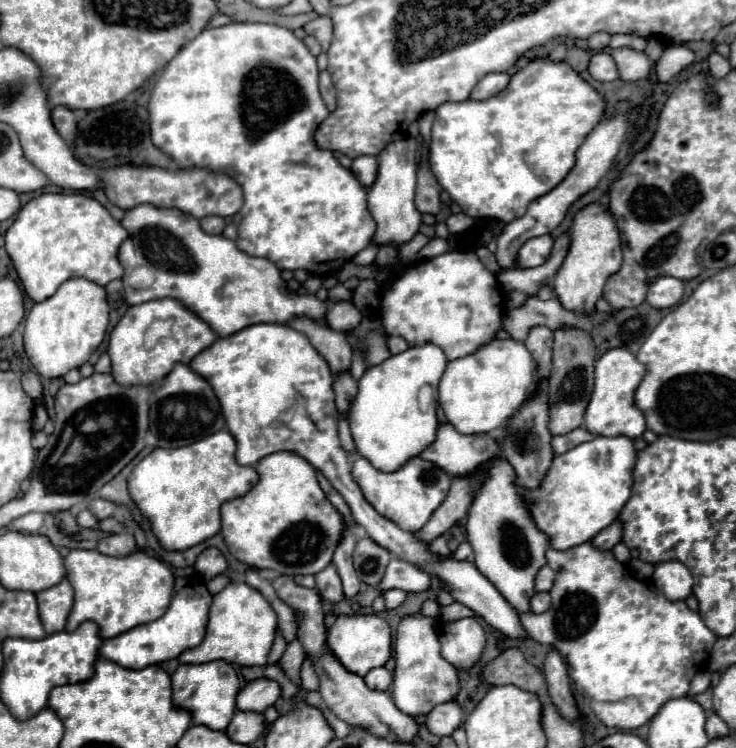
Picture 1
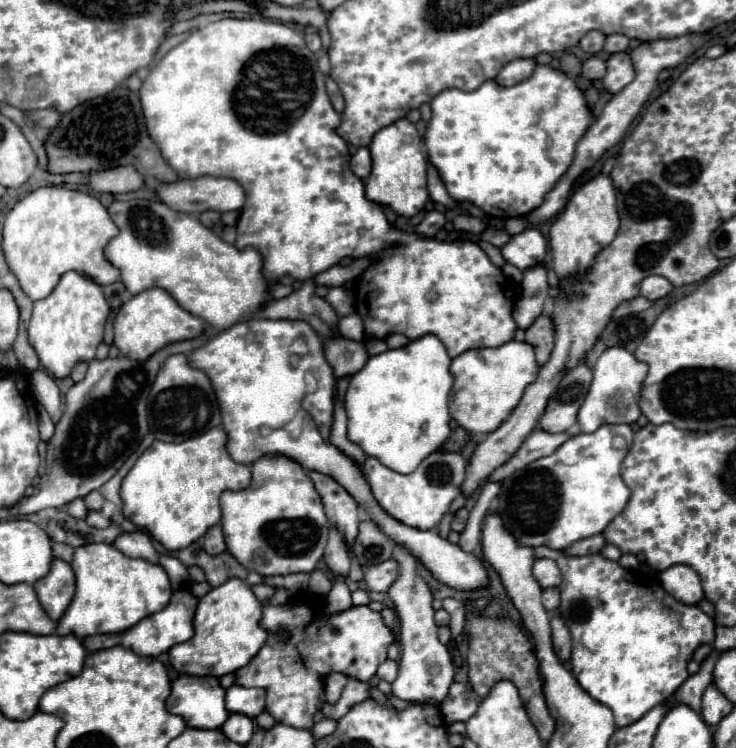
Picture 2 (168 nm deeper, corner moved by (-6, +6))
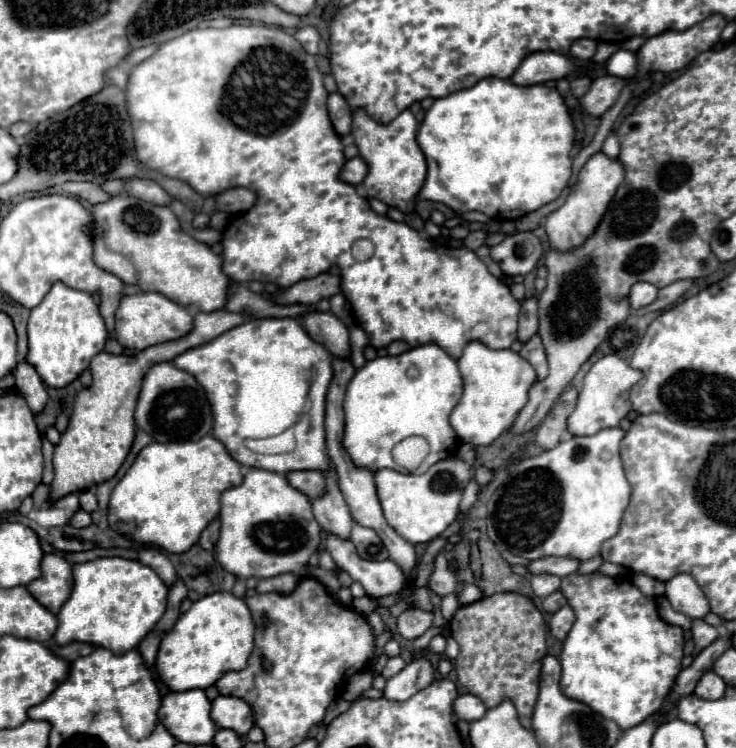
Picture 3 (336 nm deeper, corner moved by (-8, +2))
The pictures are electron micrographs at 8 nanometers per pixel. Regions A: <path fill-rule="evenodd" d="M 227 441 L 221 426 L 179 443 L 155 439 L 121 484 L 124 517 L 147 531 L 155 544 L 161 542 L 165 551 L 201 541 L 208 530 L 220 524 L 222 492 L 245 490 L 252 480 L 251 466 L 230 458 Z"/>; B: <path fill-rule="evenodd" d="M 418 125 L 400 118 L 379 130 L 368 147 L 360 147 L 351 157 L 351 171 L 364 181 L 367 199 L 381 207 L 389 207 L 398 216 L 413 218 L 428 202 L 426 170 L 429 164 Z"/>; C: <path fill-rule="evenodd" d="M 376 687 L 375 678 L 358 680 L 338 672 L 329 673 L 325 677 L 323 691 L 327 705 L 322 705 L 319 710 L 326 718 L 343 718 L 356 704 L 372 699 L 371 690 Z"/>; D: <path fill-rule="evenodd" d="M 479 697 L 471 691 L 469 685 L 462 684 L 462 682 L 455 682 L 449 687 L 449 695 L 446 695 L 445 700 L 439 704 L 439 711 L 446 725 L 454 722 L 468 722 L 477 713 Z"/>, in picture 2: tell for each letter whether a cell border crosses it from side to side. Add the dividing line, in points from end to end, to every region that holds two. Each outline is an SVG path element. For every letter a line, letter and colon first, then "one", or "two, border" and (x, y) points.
A: one
B: two, border (368, 147), (371, 166), (364, 180)
C: two, border (348, 677), (336, 702), (326, 705)
D: one

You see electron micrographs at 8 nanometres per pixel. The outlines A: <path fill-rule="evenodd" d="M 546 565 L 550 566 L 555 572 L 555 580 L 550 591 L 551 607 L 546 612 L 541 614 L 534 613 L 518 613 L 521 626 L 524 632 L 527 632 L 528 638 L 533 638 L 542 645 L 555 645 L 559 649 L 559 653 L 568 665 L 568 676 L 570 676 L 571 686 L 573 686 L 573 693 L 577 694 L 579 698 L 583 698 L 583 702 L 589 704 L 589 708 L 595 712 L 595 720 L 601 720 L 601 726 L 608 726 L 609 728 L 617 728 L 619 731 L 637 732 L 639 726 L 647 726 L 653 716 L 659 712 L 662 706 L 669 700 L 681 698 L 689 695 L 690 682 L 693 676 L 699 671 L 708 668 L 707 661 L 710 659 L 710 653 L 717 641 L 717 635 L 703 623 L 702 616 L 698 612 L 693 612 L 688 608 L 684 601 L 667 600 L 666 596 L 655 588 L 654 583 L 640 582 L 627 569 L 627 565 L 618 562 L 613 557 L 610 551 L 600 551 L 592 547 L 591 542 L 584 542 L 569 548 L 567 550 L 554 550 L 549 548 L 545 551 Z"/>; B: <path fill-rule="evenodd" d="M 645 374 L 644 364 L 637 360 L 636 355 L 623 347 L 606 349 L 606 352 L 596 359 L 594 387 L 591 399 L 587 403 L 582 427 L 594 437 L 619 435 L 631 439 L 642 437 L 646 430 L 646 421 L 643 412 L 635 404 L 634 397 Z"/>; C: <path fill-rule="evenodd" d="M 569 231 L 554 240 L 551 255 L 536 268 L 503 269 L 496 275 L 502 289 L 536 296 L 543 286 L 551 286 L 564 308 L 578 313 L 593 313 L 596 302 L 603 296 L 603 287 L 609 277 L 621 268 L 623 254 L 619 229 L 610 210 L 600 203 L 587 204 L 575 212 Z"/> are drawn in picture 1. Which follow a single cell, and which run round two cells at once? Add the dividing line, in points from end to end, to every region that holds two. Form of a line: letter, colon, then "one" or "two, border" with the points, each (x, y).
A: one
B: one
C: two, border (567, 232), (566, 253), (554, 273), (551, 285)

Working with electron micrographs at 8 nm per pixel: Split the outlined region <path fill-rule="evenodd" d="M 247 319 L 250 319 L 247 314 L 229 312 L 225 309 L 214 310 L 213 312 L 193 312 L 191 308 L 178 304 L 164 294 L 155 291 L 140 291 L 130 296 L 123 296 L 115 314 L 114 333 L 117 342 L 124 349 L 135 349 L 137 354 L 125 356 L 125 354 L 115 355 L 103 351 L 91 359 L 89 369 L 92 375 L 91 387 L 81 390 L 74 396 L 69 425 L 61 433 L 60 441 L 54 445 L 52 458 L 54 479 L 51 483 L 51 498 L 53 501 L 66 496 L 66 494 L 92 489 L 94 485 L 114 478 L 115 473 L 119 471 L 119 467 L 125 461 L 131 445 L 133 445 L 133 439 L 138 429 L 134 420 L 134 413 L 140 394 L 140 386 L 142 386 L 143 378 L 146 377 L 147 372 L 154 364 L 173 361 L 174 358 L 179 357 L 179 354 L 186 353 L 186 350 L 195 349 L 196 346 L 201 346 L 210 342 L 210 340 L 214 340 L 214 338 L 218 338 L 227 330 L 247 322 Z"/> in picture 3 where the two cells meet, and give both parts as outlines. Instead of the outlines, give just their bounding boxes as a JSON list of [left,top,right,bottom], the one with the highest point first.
[[115,291,193,350],[51,309,250,501]]

